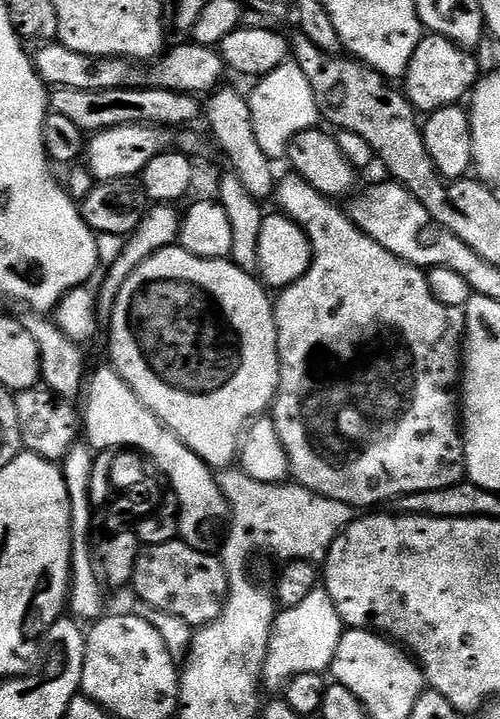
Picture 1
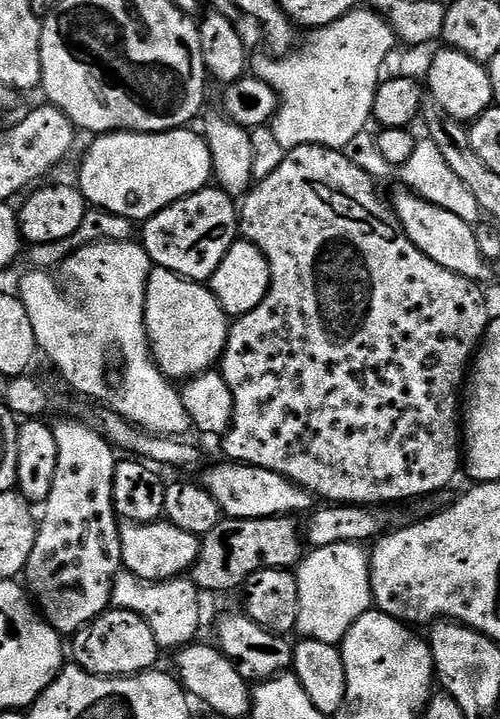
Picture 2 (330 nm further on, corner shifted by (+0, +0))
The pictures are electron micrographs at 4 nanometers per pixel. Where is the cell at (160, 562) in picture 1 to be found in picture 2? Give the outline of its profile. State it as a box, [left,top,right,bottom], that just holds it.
[120,518,201,582]

